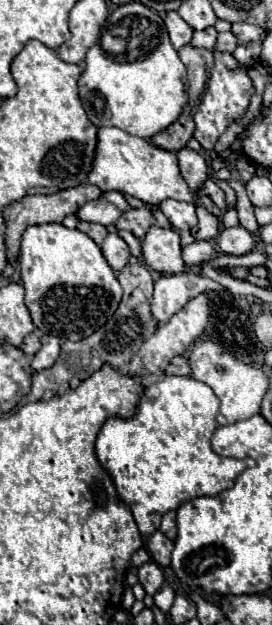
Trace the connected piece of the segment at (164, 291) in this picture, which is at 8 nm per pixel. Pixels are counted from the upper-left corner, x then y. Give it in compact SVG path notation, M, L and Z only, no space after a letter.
M182 272L174 276L160 276L154 284L154 296L152 296L152 318L158 324L164 324L192 300L192 296L198 296L204 290L220 290L226 292L226 288L220 288L210 278L196 276L192 272Z

